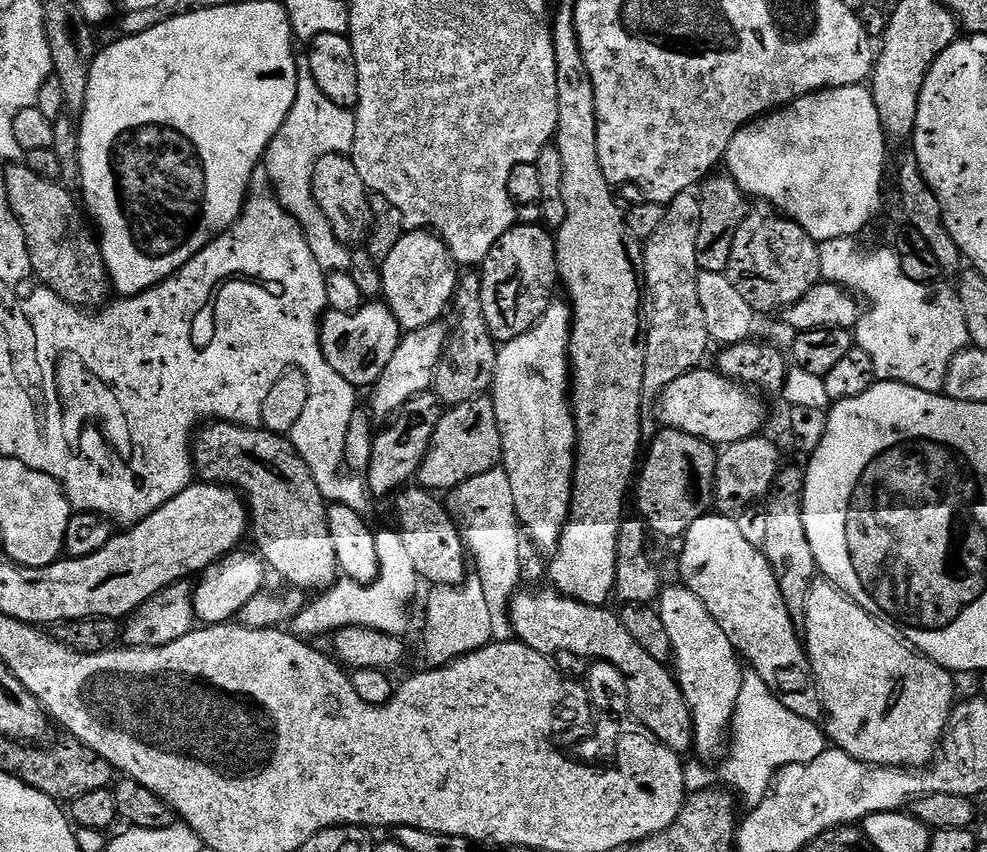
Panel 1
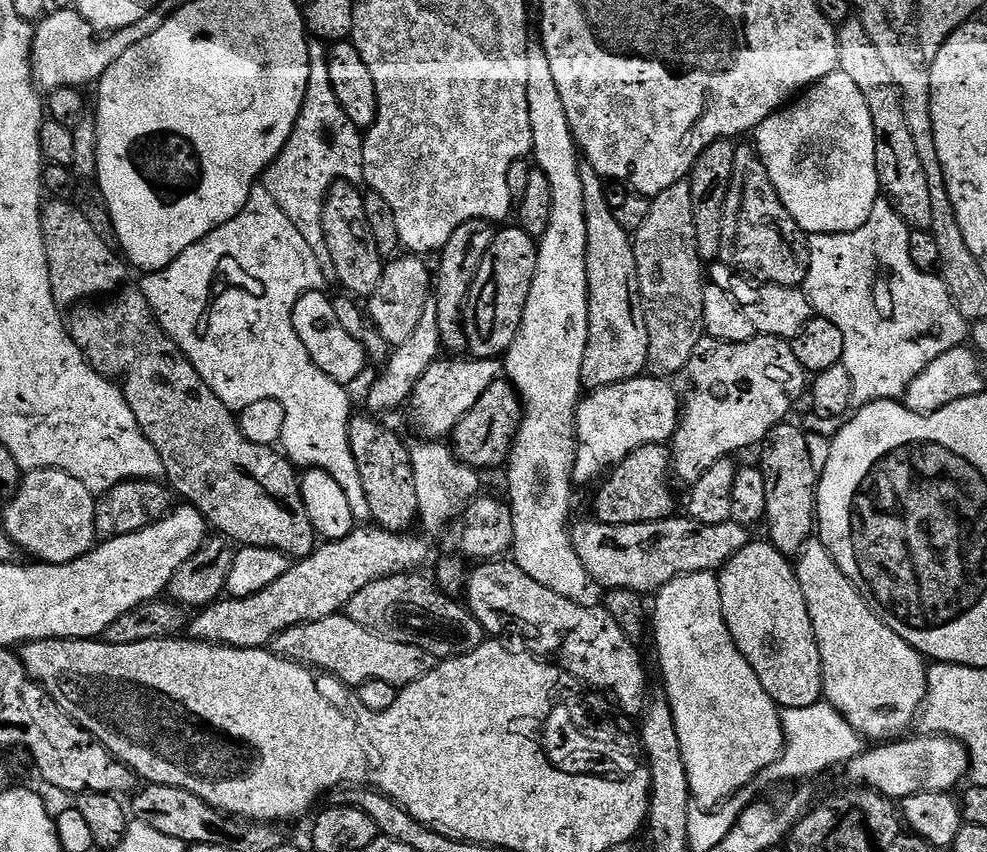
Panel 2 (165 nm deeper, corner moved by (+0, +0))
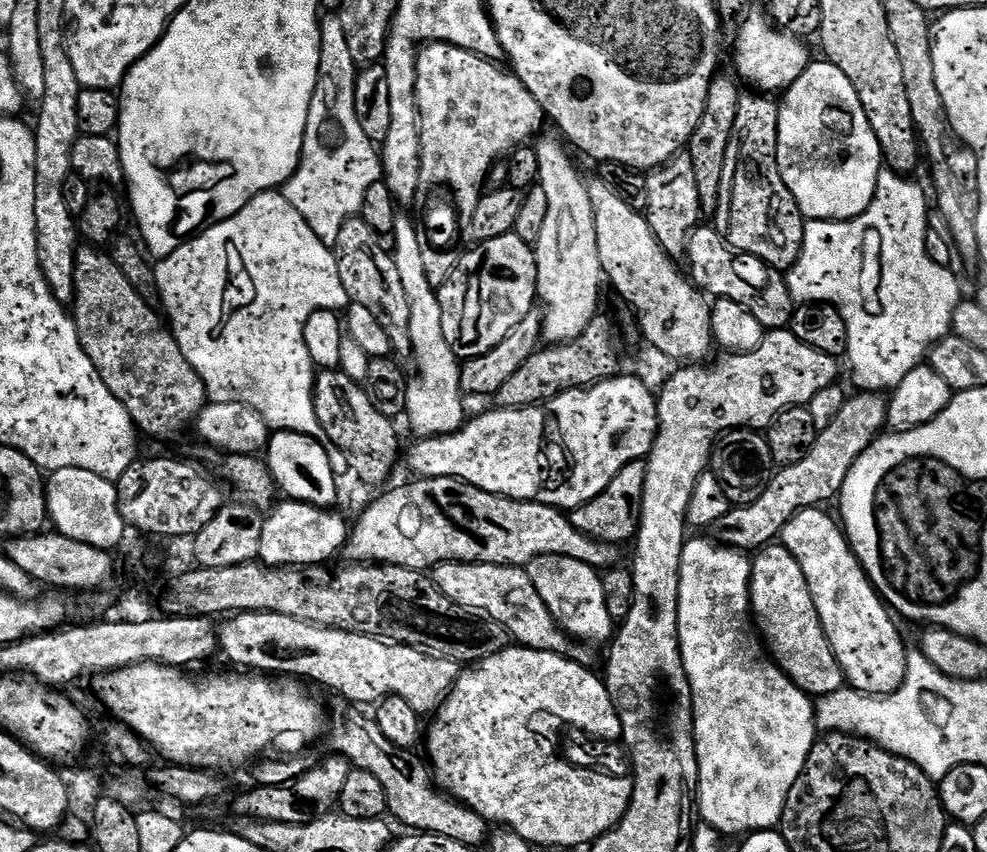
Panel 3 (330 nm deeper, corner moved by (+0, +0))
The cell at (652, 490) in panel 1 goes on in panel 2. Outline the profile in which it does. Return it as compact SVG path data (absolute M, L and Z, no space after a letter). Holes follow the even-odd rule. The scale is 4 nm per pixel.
M662 444L642 446L611 469L610 475L599 485L601 488L596 496L595 519L599 523L614 526L664 520L677 511L672 484L674 473L669 449Z

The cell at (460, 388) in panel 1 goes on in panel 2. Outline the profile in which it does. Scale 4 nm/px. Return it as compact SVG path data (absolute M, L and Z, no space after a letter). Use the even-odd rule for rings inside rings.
M471 220L454 234L450 234L450 242L440 249L440 269L437 267L434 272L434 299L438 306L438 327L441 331L441 342L445 349L452 354L460 354L467 349L468 336L464 333L464 318L466 305L472 297L472 283L476 281L478 270L482 266L482 258L490 250L494 242L497 229L486 220Z

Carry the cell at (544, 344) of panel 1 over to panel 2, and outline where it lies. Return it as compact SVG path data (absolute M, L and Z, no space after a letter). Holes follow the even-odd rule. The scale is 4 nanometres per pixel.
M532 42L528 45L528 57L526 58L526 102L530 102L530 130L532 131L532 151L531 155L536 156L534 159L535 167L540 168L546 174L546 178L550 182L550 226L546 226L546 234L539 237L538 251L540 257L536 263L536 273L534 274L534 282L530 290L530 298L526 302L526 310L522 314L522 322L518 334L514 338L514 342L509 346L506 355L502 360L502 368L506 373L507 379L511 380L513 388L520 395L522 401L522 415L520 418L520 429L516 432L516 439L512 442L512 451L508 453L506 461L506 469L508 468L508 496L507 503L512 510L514 518L514 538L512 539L511 555L514 557L514 563L522 569L526 574L530 574L530 578L534 578L534 582L542 582L542 586L546 586L550 590L554 590L554 594L562 594L562 598L570 598L571 600L580 600L583 592L590 588L590 577L588 571L582 566L582 562L578 558L578 554L572 545L572 533L570 531L570 521L572 516L572 488L574 489L574 481L572 471L576 465L576 408L582 399L582 362L586 354L586 342L588 341L588 271L586 270L586 206L584 205L584 191L582 190L582 178L580 177L580 166L582 163L581 153L576 146L576 139L570 130L570 118L566 118L566 106L562 106L562 94L558 94L558 85L554 80L554 70L551 69L550 58L544 45L539 42Z

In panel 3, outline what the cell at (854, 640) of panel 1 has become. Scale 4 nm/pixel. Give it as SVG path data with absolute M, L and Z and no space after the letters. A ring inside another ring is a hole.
M823 507L804 508L780 532L779 539L784 548L794 554L798 566L802 566L802 574L806 574L806 586L810 586L810 598L814 598L814 606L818 610L818 618L822 622L822 630L834 650L834 658L844 672L845 681L857 692L866 696L890 696L902 686L908 669L909 649L904 648L904 640L896 629L897 621L887 604L880 598L876 587L868 580L864 567L858 562L848 544L848 537L835 519L824 513Z

